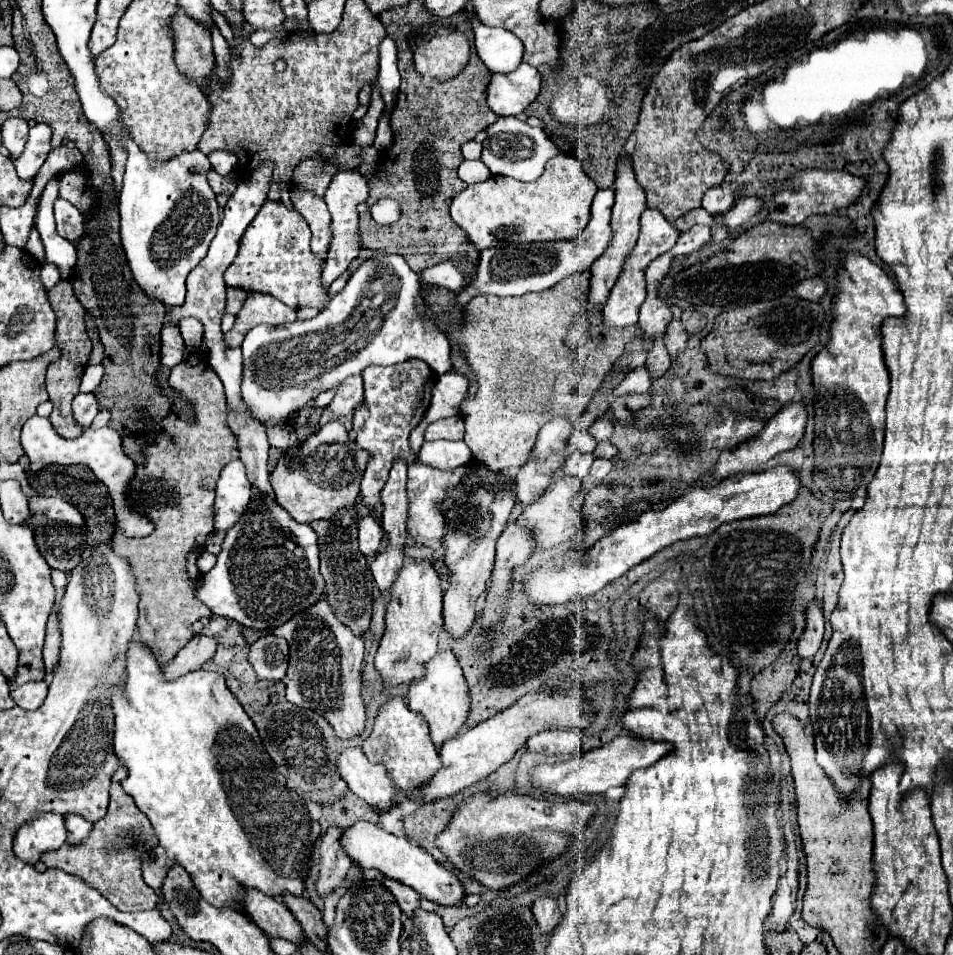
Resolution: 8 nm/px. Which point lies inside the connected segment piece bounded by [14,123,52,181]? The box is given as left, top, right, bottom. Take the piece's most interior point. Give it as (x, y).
(38, 144)

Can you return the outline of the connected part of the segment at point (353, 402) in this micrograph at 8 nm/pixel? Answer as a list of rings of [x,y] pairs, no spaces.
[[[356,375],[352,379],[346,379],[338,389],[334,399],[330,401],[328,409],[336,415],[336,417],[346,417],[346,415],[354,415],[354,411],[358,409],[360,401],[364,401],[364,387],[362,387],[362,377]]]

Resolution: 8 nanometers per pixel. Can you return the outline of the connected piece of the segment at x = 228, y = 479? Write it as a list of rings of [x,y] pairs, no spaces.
[[[230,461],[218,479],[216,503],[214,503],[214,527],[228,529],[236,523],[236,517],[248,505],[252,495],[252,485],[246,477],[246,467],[242,461]]]

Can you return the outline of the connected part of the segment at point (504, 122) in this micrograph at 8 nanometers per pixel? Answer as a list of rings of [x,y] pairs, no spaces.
[[[498,117],[498,121],[488,127],[488,137],[482,145],[482,161],[492,175],[508,175],[518,181],[536,181],[542,175],[546,161],[560,153],[540,127],[530,127],[516,117]]]

